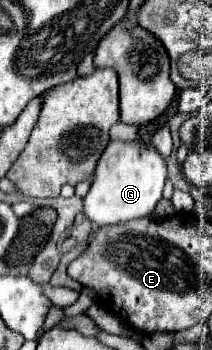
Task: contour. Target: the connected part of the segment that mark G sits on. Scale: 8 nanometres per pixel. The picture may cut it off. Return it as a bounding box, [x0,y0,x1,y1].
[84,140,166,226]

